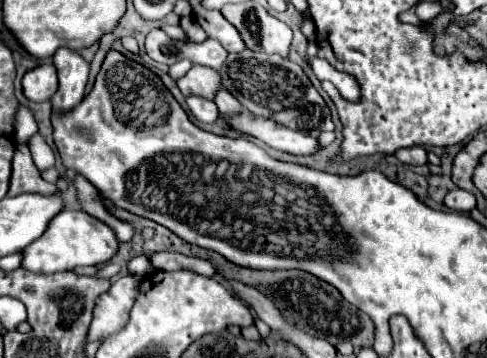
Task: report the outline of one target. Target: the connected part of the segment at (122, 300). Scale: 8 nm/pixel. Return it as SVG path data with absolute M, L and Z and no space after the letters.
M138 274L123 276L97 299L93 323L89 327L89 341L97 341L101 337L107 339L127 323L129 311L135 303L137 287L143 279L144 275Z

